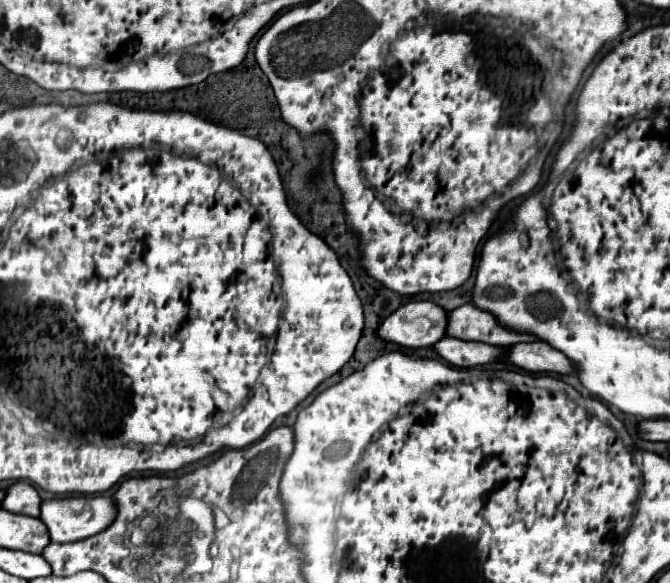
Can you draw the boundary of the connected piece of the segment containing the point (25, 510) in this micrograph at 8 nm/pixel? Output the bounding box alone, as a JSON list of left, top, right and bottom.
[1,482,41,516]

